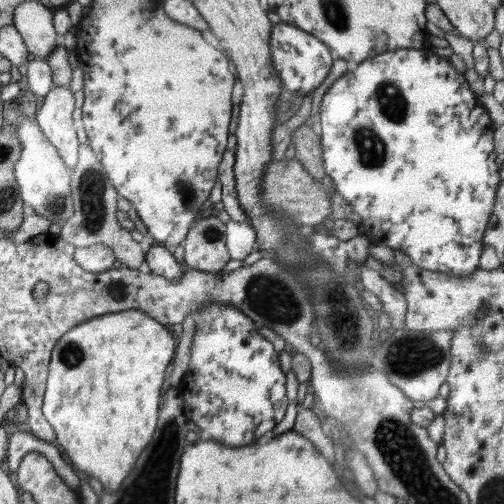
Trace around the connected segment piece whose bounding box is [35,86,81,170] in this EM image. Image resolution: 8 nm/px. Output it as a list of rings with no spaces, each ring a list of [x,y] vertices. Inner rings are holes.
[[[53,86],[35,118],[48,142],[58,150],[64,164],[71,170],[78,162],[81,146],[77,137],[79,127],[73,115],[76,106],[74,102],[70,89]]]

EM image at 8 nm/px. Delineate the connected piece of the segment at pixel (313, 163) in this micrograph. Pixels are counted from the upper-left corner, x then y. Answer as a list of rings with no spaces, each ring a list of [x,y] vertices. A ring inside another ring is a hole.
[[[304,123],[294,130],[291,144],[296,148],[295,158],[302,163],[314,180],[321,181],[326,175],[326,170],[324,170],[324,160],[322,160],[320,136]]]

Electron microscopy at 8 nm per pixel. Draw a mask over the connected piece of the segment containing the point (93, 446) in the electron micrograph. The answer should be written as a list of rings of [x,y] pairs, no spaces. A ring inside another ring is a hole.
[[[125,310],[113,313],[108,313],[87,320],[86,323],[78,324],[65,336],[62,336],[54,345],[51,359],[49,362],[49,373],[45,388],[45,396],[43,397],[42,412],[46,420],[54,429],[58,444],[62,447],[63,454],[68,462],[76,469],[83,477],[96,478],[103,486],[106,492],[116,492],[120,488],[122,481],[130,474],[130,470],[134,468],[136,460],[143,448],[148,446],[148,442],[152,440],[152,434],[156,430],[156,420],[160,414],[160,392],[162,392],[162,383],[166,378],[166,368],[175,358],[177,339],[166,328],[152,320],[148,314],[144,314],[138,310]]]

